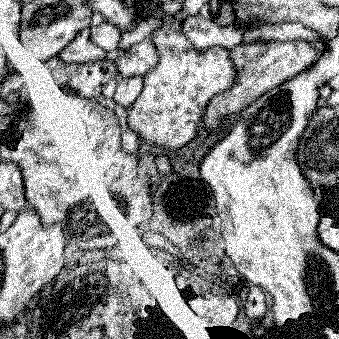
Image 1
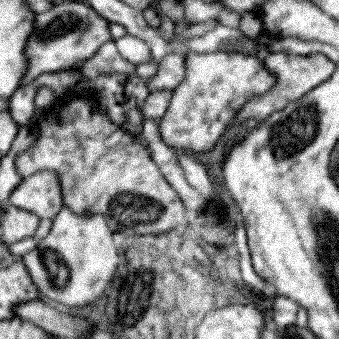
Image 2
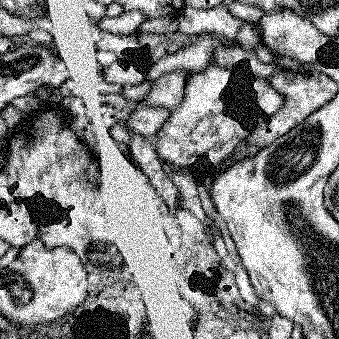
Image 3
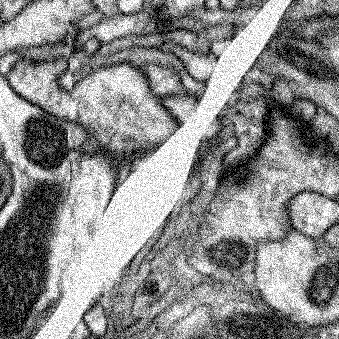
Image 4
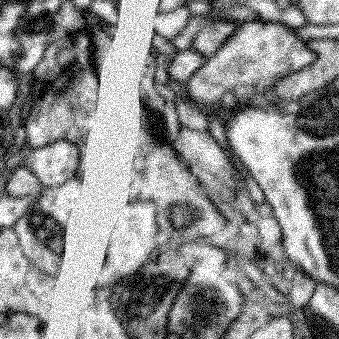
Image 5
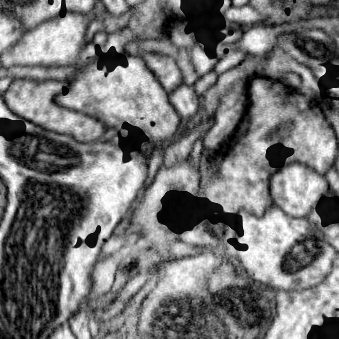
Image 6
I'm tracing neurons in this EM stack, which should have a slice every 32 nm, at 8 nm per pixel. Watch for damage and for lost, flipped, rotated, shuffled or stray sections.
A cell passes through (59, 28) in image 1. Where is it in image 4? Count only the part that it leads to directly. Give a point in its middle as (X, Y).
(306, 68)

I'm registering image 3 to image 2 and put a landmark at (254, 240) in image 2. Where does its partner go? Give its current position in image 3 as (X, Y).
(248, 261)

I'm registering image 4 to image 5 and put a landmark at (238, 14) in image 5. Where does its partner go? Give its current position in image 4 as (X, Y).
(137, 53)

